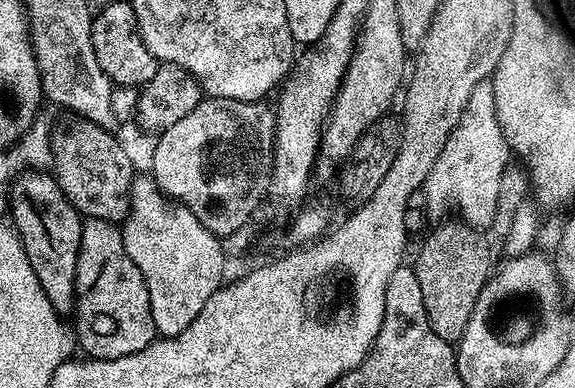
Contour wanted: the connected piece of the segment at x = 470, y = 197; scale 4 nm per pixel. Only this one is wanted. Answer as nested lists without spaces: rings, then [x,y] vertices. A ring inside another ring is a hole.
[[[487,112],[473,116],[470,119],[460,120],[449,142],[445,142],[445,150],[441,150],[441,158],[433,162],[433,170],[429,170],[429,178],[425,178],[421,196],[427,199],[425,212],[432,221],[442,221],[448,215],[447,208],[456,208],[460,212],[458,215],[466,223],[473,228],[483,230],[486,229],[486,224],[488,227],[495,222],[497,198],[501,190],[501,174],[509,163],[507,157],[509,140],[499,120],[492,113],[491,116]],[[467,133],[474,134],[475,138]]]

